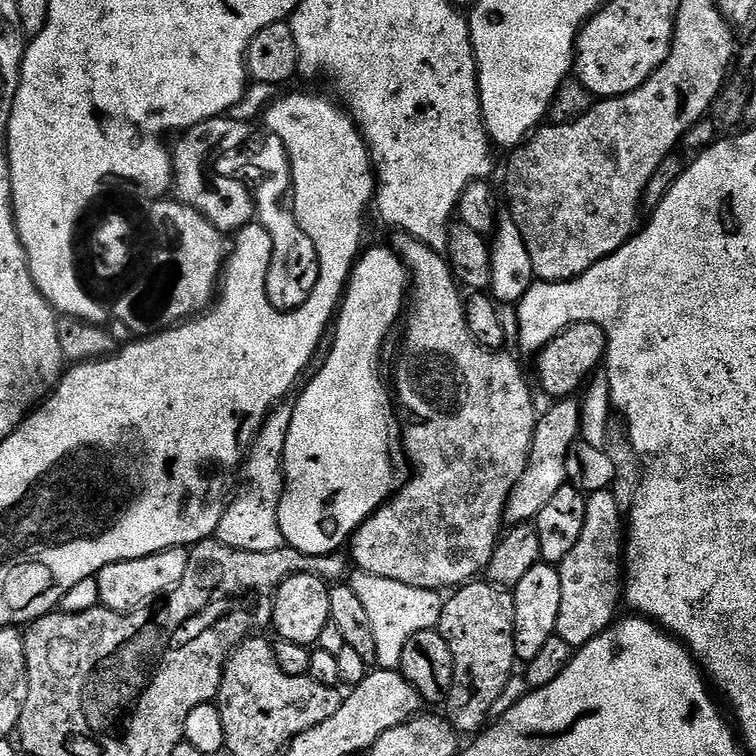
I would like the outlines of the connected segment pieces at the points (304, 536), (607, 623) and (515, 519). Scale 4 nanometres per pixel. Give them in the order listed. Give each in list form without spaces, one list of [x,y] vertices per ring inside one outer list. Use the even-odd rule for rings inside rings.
[[[391,247],[372,248],[363,253],[355,261],[352,274],[348,277],[348,282],[344,290],[344,295],[338,309],[338,317],[334,322],[334,332],[336,337],[332,340],[332,349],[328,352],[328,357],[324,360],[324,365],[316,372],[316,377],[303,385],[304,393],[300,396],[300,401],[295,401],[292,410],[292,421],[290,422],[290,434],[286,434],[286,450],[284,451],[284,493],[280,496],[278,506],[278,526],[284,535],[284,543],[287,547],[297,548],[302,554],[311,556],[321,556],[327,552],[339,552],[351,541],[352,536],[365,524],[368,519],[377,512],[388,500],[391,500],[405,484],[408,483],[410,475],[410,465],[402,443],[402,424],[396,421],[397,409],[394,407],[394,396],[390,391],[390,384],[384,381],[384,372],[380,369],[380,359],[384,356],[384,343],[388,340],[388,335],[392,332],[392,327],[396,323],[401,323],[406,312],[406,297],[410,292],[410,273],[404,267],[403,260],[396,255]]]
[[[610,490],[597,491],[588,496],[586,523],[582,526],[582,535],[578,537],[574,550],[566,554],[566,558],[558,567],[562,578],[562,606],[558,610],[556,635],[572,649],[579,650],[586,647],[594,638],[601,636],[607,628],[612,627],[618,616],[616,607],[621,607],[622,604],[626,567],[626,520],[618,512],[614,494]]]
[[[560,398],[548,409],[543,409],[542,415],[536,421],[536,429],[532,435],[532,449],[526,462],[526,470],[522,470],[522,478],[508,495],[508,505],[504,507],[504,518],[509,525],[527,524],[535,521],[537,514],[562,490],[562,486],[569,483],[569,459],[573,445],[580,436],[580,406],[581,401],[576,398]]]

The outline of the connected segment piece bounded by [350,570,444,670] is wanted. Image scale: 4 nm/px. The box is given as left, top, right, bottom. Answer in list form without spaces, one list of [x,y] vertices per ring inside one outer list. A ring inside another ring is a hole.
[[[359,570],[351,573],[350,586],[354,594],[358,594],[358,599],[362,601],[362,606],[374,626],[374,638],[378,638],[376,664],[381,669],[399,669],[402,649],[406,642],[410,642],[410,638],[414,638],[418,630],[430,630],[440,623],[444,600],[439,591],[406,586],[402,582],[394,582],[394,578],[378,578],[374,574],[366,574]]]

